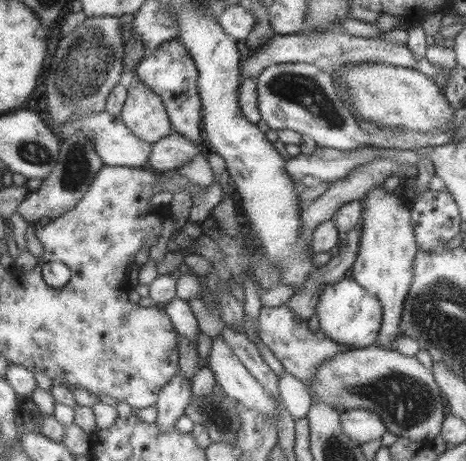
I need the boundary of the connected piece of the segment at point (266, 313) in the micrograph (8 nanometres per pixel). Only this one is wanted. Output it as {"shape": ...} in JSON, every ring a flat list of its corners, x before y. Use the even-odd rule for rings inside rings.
{"shape":[[285,304,277,307,261,306,257,328,258,337,262,344,282,364,285,372,298,379,305,386,313,379,313,372,319,363,336,353,347,350,334,341,324,338,320,331,311,333,308,330,307,321,300,322,292,314,292,311,286,308]]}

